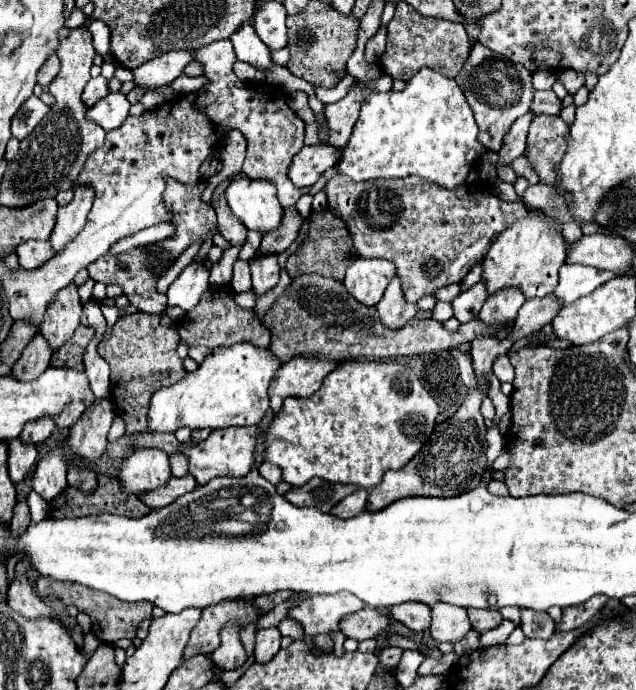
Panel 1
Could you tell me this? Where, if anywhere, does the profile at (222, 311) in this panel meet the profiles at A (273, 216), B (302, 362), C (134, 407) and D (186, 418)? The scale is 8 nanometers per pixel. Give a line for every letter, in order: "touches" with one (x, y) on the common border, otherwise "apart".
A: apart
B: apart
C: touches (177, 332)
D: touches (231, 345)

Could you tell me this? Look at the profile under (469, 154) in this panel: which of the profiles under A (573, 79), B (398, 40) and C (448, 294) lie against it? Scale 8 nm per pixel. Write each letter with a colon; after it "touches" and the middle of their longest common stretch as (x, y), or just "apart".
A: apart
B: touches (433, 70)
C: apart

